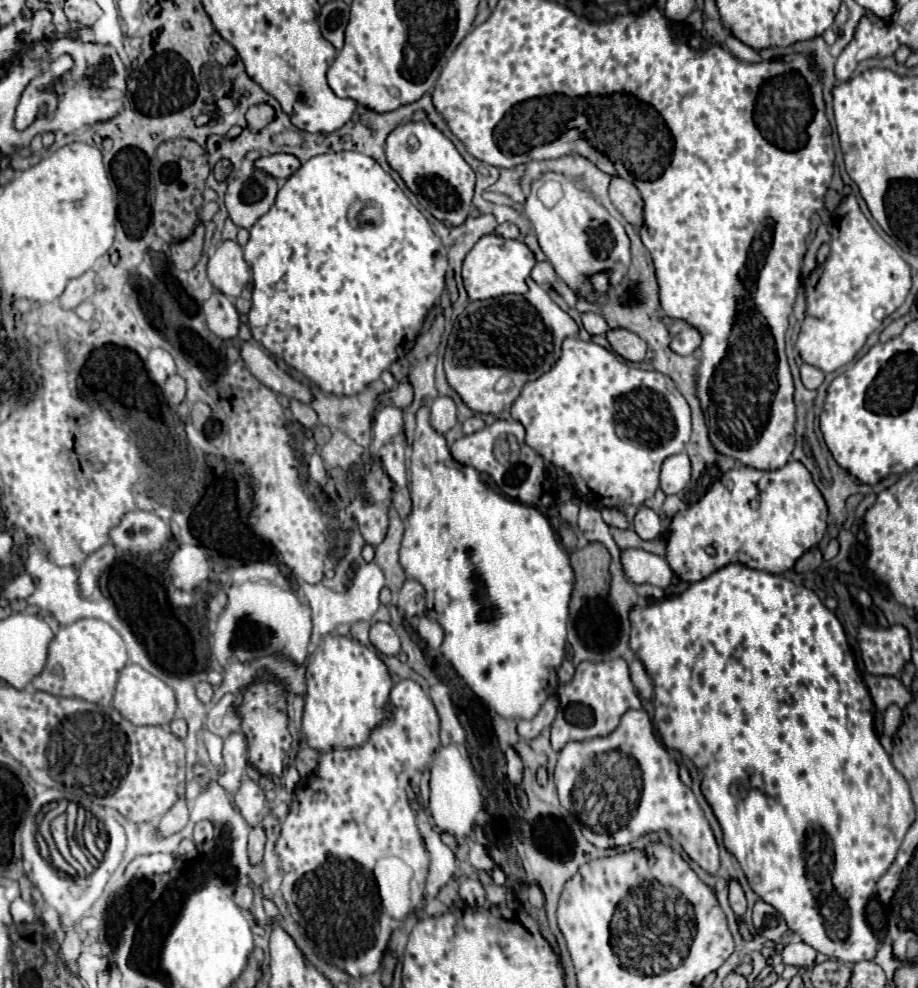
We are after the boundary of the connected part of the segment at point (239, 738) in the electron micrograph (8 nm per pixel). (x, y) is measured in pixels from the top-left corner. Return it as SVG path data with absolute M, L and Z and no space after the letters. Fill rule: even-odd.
M241 730L231 732L225 738L223 760L225 760L225 772L219 776L219 784L229 794L233 794L237 790L237 784L241 782L241 776L245 776L247 766L247 738Z

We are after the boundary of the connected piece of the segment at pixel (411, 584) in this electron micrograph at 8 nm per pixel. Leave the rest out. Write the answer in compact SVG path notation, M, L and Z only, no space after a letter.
M409 578L403 584L403 590L399 594L399 608L405 612L407 618L423 616L423 612L425 612L425 590L417 580Z

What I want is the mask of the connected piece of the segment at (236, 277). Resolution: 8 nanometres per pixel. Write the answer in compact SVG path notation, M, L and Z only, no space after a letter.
M223 242L217 252L209 258L207 274L215 292L221 292L229 298L239 298L251 280L249 268L243 260L243 250L237 242Z

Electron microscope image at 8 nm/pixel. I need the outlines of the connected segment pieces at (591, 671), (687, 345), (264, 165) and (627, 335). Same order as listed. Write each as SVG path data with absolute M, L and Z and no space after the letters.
M623 658L609 662L581 662L573 680L559 688L559 700L559 714L551 726L551 744L555 752L559 752L569 740L585 740L611 734L627 710L641 708L641 700L629 678L629 668Z
M689 326L685 332L679 332L673 342L671 342L671 348L681 354L681 356L687 356L687 354L695 354L701 346L701 332L693 326Z
M269 154L255 162L255 168L265 170L271 176L277 176L279 180L287 180L289 176L293 176L293 172L297 172L299 166L301 166L299 158L291 154Z
M609 330L607 340L611 348L629 362L643 362L647 354L647 344L629 330Z

